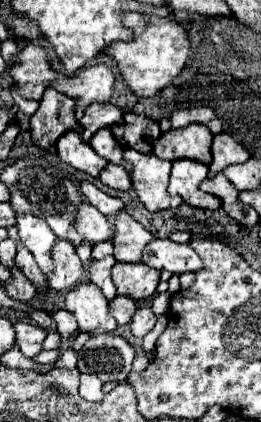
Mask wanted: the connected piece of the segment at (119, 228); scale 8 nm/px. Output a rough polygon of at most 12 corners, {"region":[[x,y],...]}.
{"region":[[124,210],[114,218],[112,244],[118,262],[138,262],[154,236]]}

